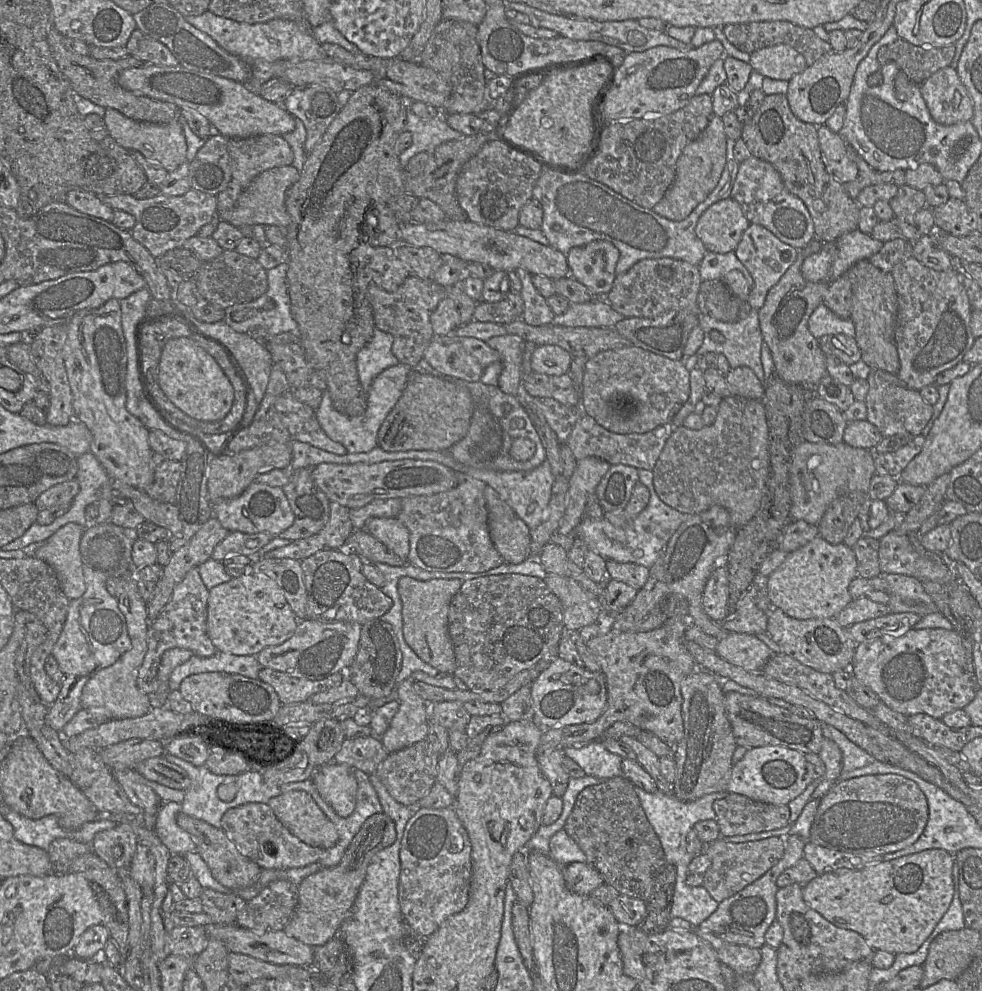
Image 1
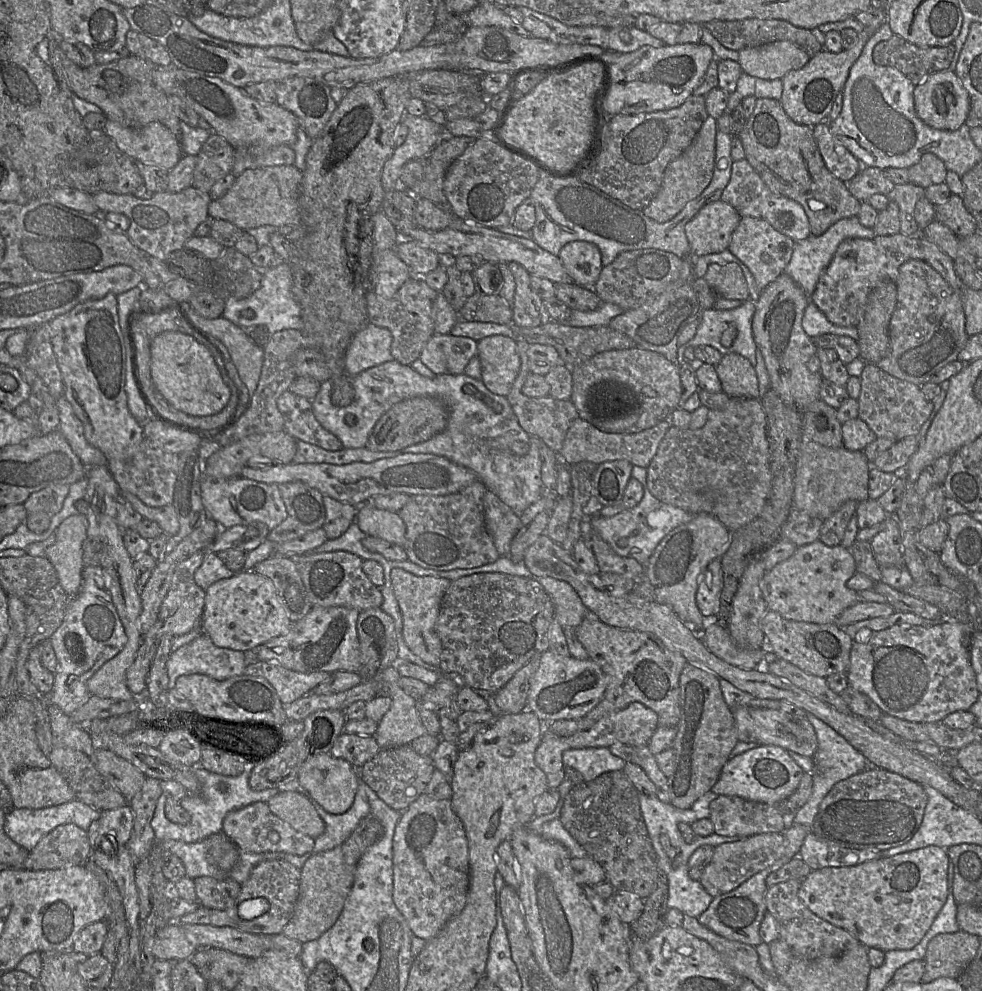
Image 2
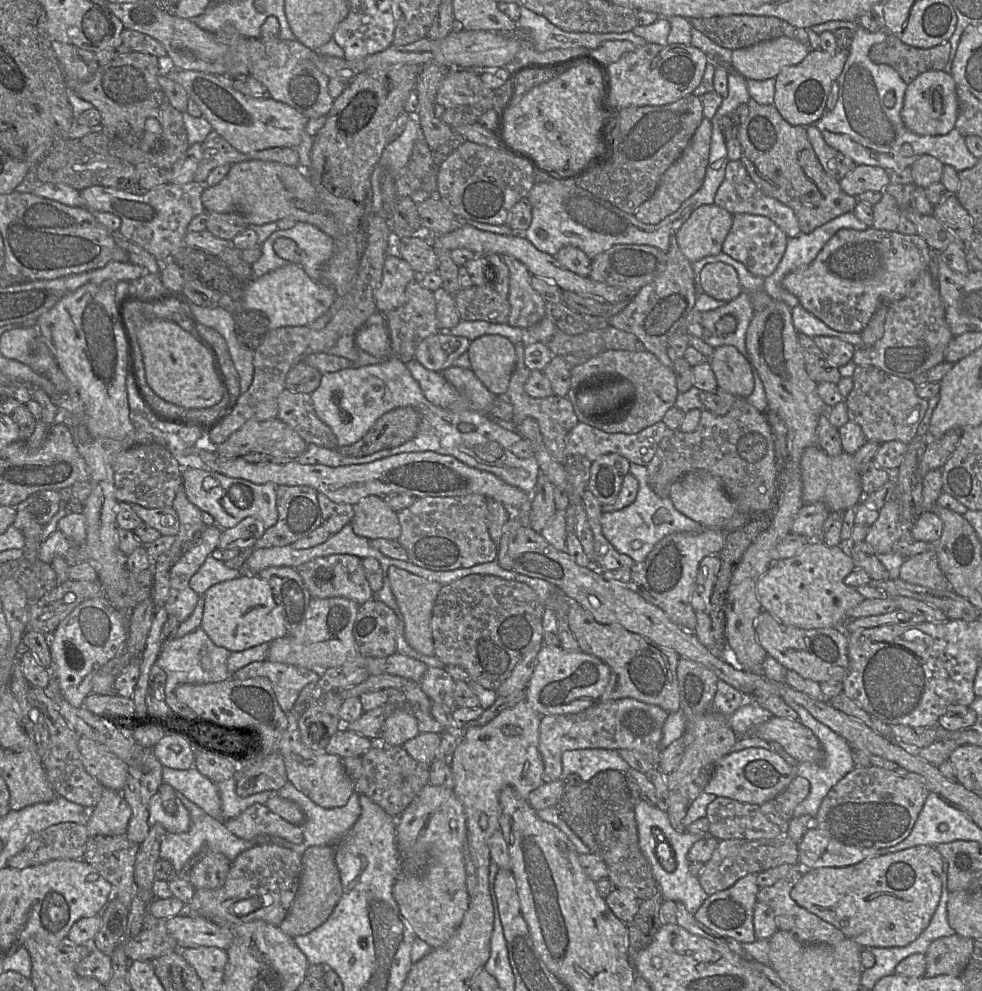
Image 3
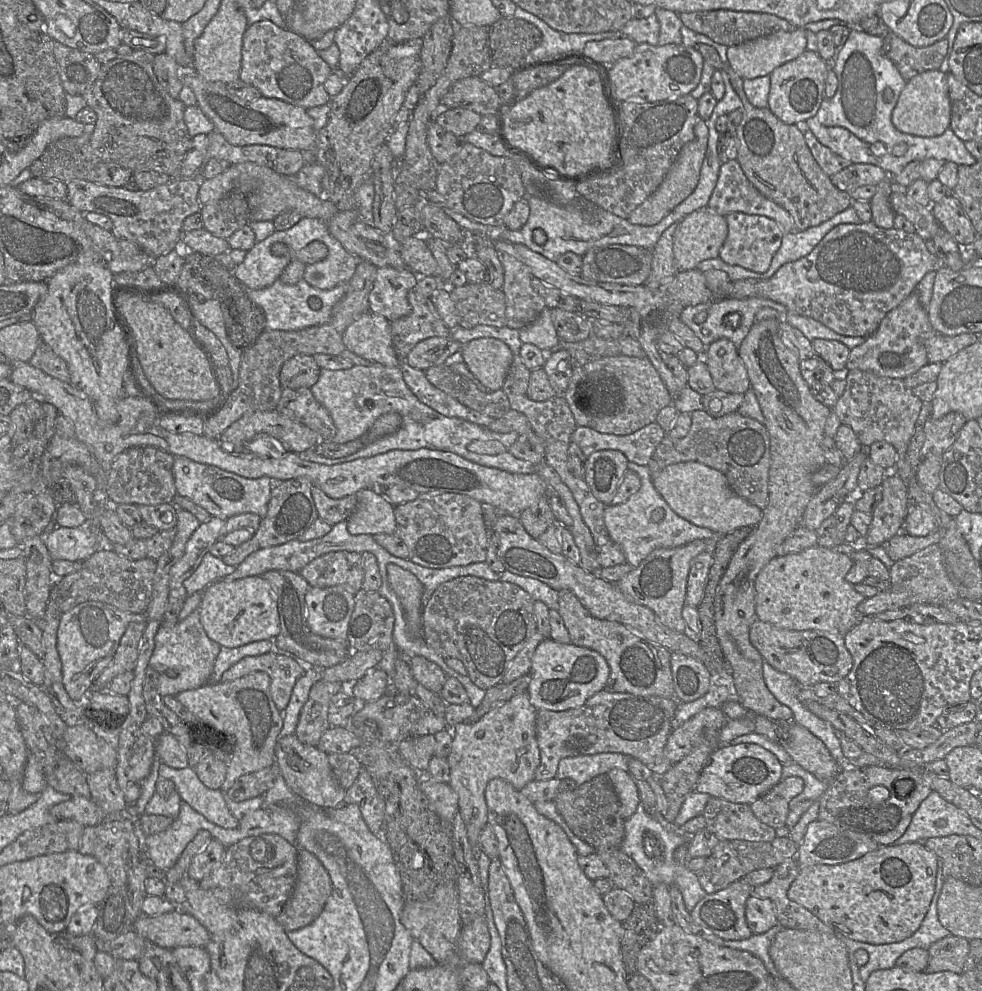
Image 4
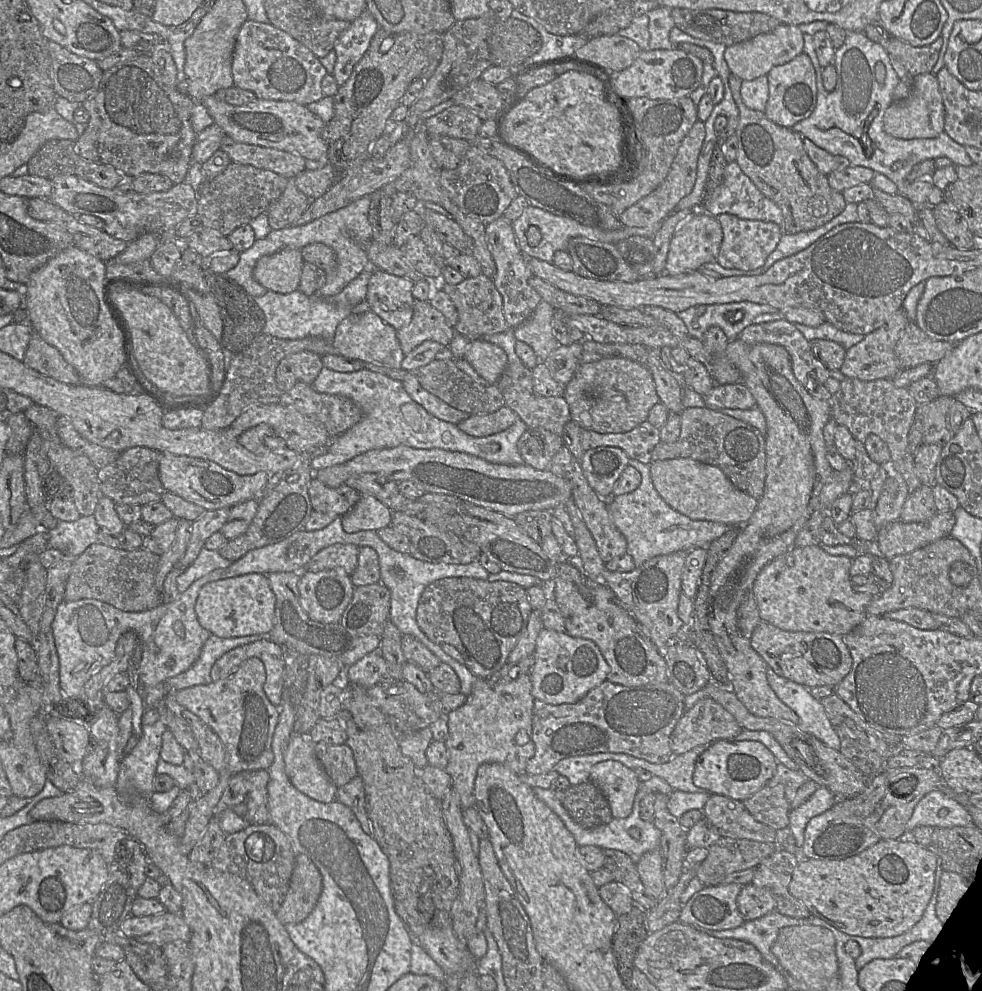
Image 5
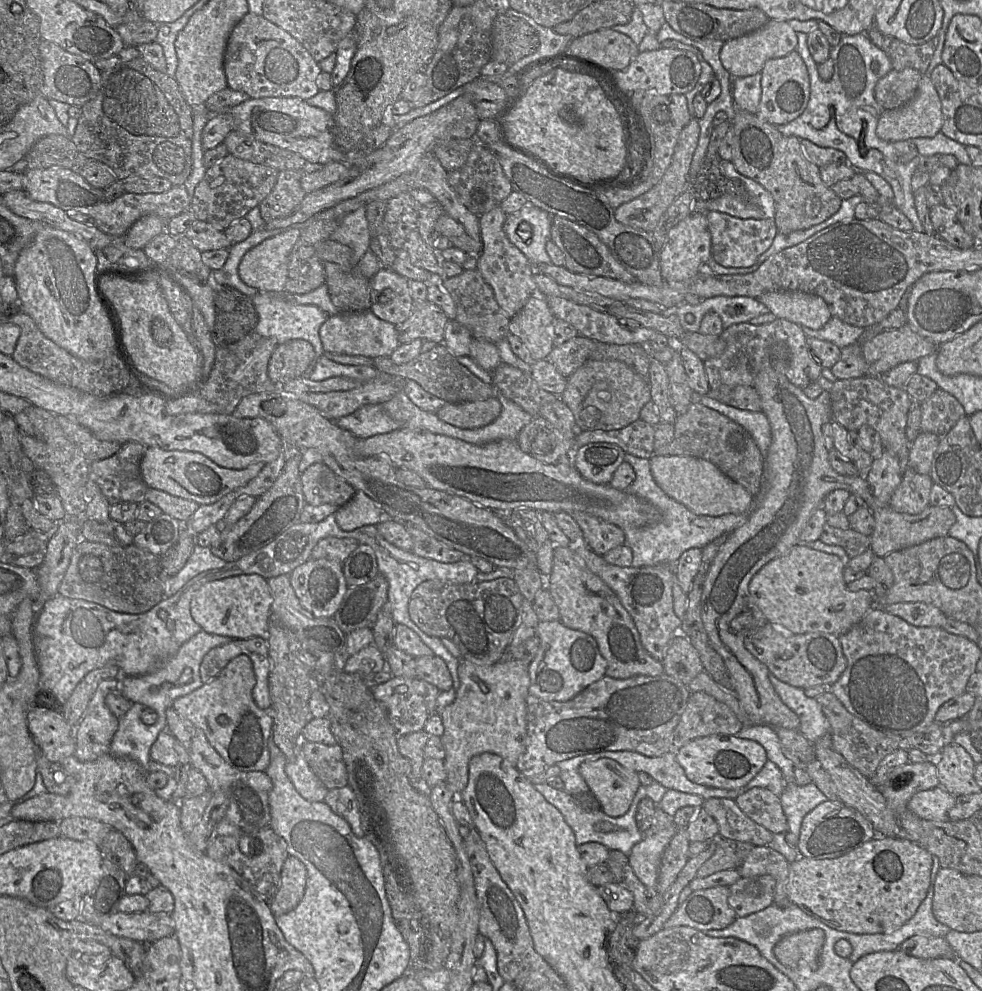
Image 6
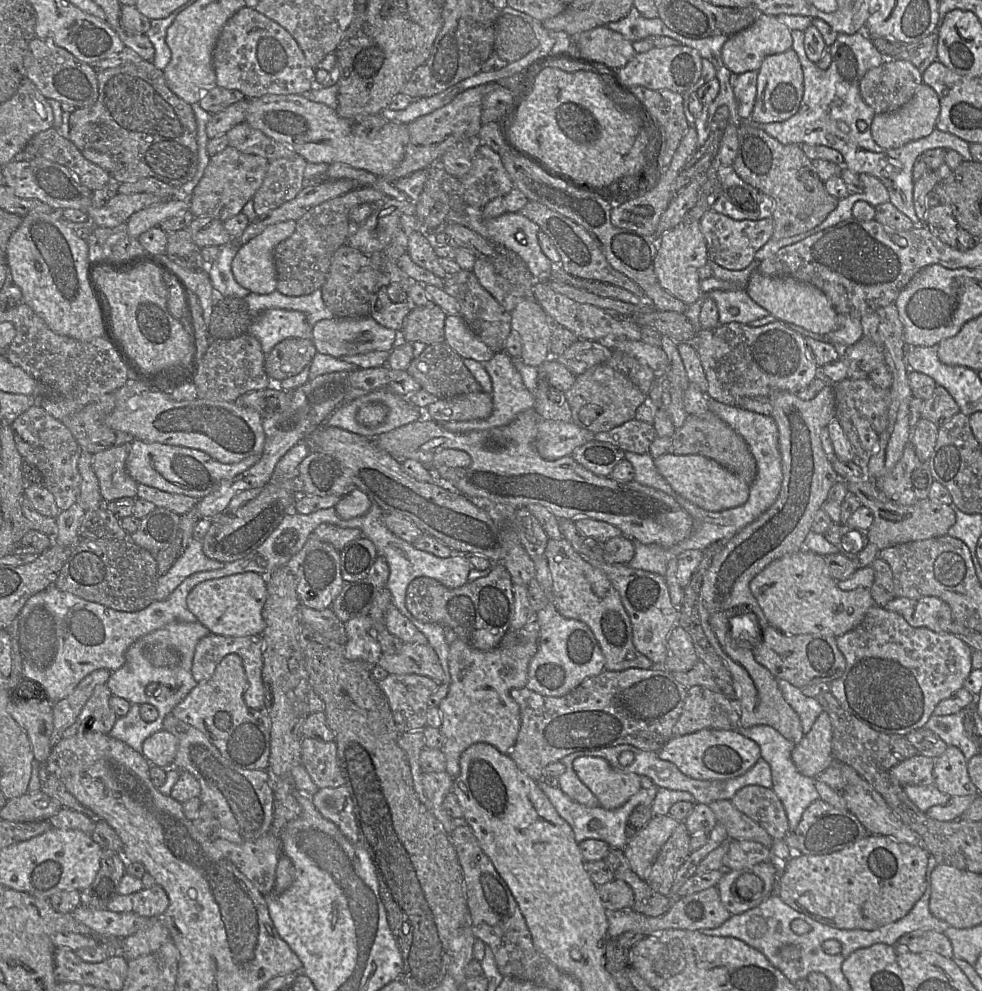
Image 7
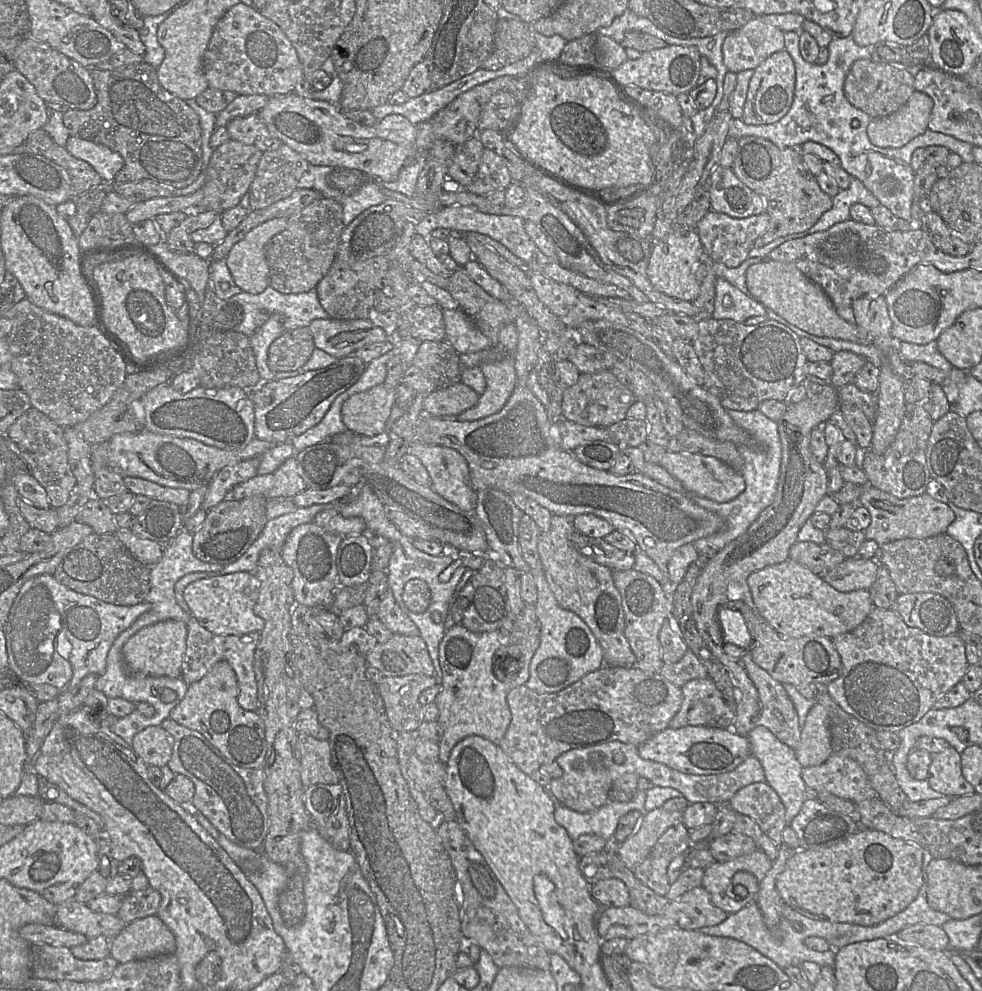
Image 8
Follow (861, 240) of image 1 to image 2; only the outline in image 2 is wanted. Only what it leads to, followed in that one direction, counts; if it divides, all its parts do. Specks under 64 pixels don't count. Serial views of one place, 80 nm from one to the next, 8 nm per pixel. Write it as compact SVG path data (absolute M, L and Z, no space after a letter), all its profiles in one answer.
M856 216L844 218L819 236L810 236L794 243L793 253L784 273L790 276L809 297L816 288L821 274L830 264L839 244L849 238L873 238L876 234L873 229L863 226Z

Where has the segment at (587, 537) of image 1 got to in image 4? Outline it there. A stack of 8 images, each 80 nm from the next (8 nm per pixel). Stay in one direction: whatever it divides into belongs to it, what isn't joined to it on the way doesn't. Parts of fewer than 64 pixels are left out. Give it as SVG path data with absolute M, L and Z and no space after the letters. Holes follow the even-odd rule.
M628 462L628 469L637 473L640 478L640 489L624 503L618 505L606 505L604 510L604 522L611 539L619 545L623 551L627 563L634 568L657 548L675 548L688 544L695 540L717 540L718 534L714 531L696 526L677 515L664 500L653 485L652 474L648 465L641 466ZM658 507L665 511L661 522L653 522L651 514Z

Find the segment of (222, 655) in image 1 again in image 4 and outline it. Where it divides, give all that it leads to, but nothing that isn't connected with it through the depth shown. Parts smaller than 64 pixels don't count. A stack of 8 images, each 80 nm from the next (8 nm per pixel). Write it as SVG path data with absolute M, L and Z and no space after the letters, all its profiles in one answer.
M199 609L176 623L166 623L165 618L155 635L155 647L148 667L158 673L158 692L163 697L201 687L210 681L215 660L221 645L209 638L201 622Z

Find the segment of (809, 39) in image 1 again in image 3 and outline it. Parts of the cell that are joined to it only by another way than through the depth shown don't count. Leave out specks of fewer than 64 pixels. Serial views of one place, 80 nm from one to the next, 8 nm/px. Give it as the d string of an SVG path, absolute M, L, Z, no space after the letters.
M726 15L712 16L708 18L690 19L692 27L704 34L720 47L730 50L747 48L763 41L778 37L788 37L804 45L809 46L808 32L804 28L797 28L777 17L755 16L755 15Z

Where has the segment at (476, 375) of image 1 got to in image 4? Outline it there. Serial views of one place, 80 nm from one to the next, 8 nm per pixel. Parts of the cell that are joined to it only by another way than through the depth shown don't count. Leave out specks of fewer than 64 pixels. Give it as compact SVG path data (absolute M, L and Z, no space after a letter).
M431 337L419 342L408 354L405 362L411 367L425 371L432 366L445 364L453 354L461 351L463 345L448 337Z

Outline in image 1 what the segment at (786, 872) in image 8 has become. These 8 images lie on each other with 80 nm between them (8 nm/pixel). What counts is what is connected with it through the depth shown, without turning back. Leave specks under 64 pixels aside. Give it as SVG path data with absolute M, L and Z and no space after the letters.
M929 849L862 869L838 869L818 875L802 887L803 899L835 926L861 935L874 950L891 954L916 952L947 912L954 896L954 855L940 849Z

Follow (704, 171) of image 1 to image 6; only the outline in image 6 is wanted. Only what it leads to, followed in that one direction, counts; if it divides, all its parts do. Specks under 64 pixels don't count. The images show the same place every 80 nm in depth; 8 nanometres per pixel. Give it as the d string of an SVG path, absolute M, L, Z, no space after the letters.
M692 118L690 123L681 131L672 157L672 162L660 182L646 193L615 209L614 215L619 223L625 226L652 232L668 207L689 187L691 163L700 136L700 125L698 120L699 119Z

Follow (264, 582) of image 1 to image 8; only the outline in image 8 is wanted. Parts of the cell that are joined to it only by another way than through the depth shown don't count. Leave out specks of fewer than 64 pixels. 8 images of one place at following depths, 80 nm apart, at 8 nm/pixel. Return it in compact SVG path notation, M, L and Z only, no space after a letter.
M235 572L200 579L190 583L183 596L192 616L201 626L217 635L243 635L261 632L264 620L253 609L258 600L261 582L249 572Z

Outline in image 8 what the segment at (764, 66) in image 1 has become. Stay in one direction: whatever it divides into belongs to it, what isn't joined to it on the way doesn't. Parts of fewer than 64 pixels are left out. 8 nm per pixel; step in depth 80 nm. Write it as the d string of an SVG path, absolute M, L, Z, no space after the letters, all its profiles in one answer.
M754 17L728 33L722 44L723 63L734 73L754 70L767 57L784 47L784 32Z

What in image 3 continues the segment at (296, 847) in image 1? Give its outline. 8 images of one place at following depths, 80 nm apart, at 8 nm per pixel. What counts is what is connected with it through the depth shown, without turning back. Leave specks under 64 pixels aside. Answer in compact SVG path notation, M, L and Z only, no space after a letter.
M253 804L237 817L223 821L232 834L248 841L260 837L277 837L293 844L300 844L304 839L300 828L284 820L263 804Z

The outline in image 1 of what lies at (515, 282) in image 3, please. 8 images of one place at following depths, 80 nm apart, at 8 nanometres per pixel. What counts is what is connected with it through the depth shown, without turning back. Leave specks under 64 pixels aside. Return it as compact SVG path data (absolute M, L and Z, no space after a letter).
M518 268L514 272L518 275L522 285L521 296L524 301L524 310L520 318L532 326L550 324L555 314L546 299L532 284L532 275L523 268Z

